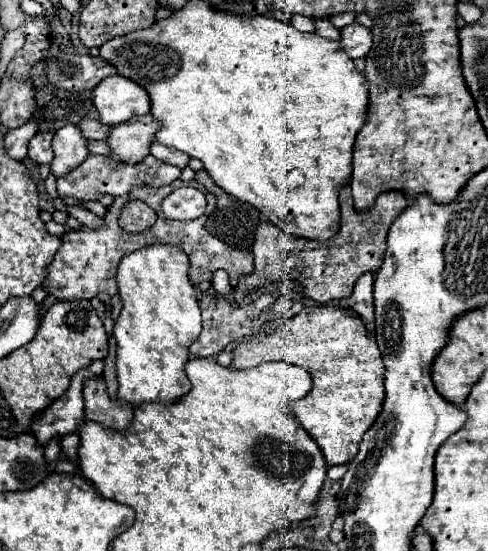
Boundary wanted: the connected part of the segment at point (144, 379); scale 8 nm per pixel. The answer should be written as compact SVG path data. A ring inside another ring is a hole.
M163 244L137 250L119 264L117 282L123 310L113 336L117 340L117 396L125 404L173 404L191 390L185 364L191 358L189 346L201 334L201 312L195 286L187 274L187 256Z

